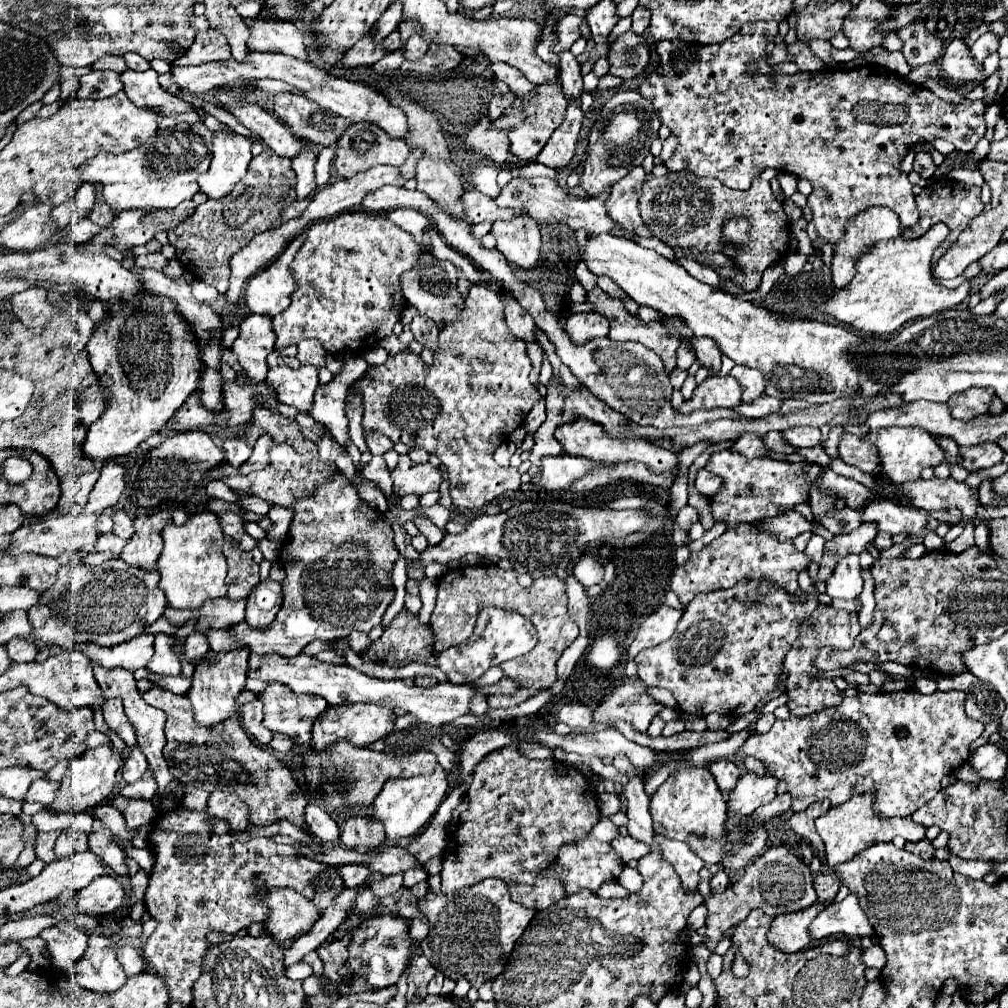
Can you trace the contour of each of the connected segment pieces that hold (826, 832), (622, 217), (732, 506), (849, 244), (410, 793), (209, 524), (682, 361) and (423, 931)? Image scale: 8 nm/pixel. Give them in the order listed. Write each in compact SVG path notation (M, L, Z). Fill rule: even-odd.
M873 793L855 795L843 805L831 807L829 813L825 813L815 821L815 825L817 825L817 833L825 841L825 855L827 855L829 867L849 861L869 845L875 845L881 841L893 841L893 837L903 837L905 841L921 841L925 839L925 831L927 831L923 825L917 825L911 817L893 817L893 819L877 817L877 813L873 813Z
M635 167L627 177L623 177L621 181L617 181L617 185L613 185L611 197L605 203L605 207L607 213L613 217L613 221L617 221L617 225L625 227L631 233L647 235L649 231L641 223L637 207L637 201L641 197L641 187L643 187L643 169Z
M717 451L709 457L705 469L723 477L721 491L709 501L715 521L723 521L727 527L737 527L741 523L753 523L757 519L773 517L781 509L793 509L797 503L805 503L809 489L813 483L807 481L807 473L811 463L789 463L777 461L769 457L747 459L741 453L733 451Z
M869 207L865 211L861 211L859 215L851 217L851 221L847 221L845 225L845 235L841 241L837 241L833 245L833 267L831 267L831 275L833 275L833 285L835 287L845 287L853 277L855 277L855 261L857 257L869 249L871 245L879 243L879 241L887 241L887 239L895 239L901 235L901 223L899 217L889 209L889 207Z
M437 767L431 775L389 779L371 807L371 819L383 823L389 841L413 837L421 827L425 827L425 823L429 823L429 819L445 799L447 791L449 791L449 781L447 781L447 773L441 767Z
M203 511L193 515L185 525L167 525L161 533L163 537L163 553L157 561L157 571L161 575L159 587L165 591L167 595L167 603L173 609L199 609L203 605L203 601L207 599L219 599L227 595L227 585L225 585L225 577L227 577L227 563L225 557L221 553L223 549L223 531L219 525L219 519L215 513Z
M681 343L681 347L677 349L677 367L681 369L689 369L695 363L695 351L689 343Z
M411 919L411 935L417 939L417 947L425 939L427 933L429 933L429 927L425 919Z

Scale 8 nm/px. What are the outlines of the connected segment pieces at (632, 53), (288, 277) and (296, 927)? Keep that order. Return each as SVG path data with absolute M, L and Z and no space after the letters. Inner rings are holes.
M627 31L619 35L611 49L609 49L609 63L611 75L617 75L621 79L633 79L645 71L649 65L649 41L643 35L637 35L635 31Z
M305 231L293 237L285 251L269 267L249 279L245 291L245 305L249 313L265 313L273 317L289 307L291 295L297 287L291 273L291 263L303 243Z
M261 889L271 909L269 919L263 923L277 943L297 939L313 929L321 911L311 899L293 889Z

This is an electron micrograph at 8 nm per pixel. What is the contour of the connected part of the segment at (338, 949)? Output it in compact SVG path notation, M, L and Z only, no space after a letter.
M351 933L339 941L319 947L319 957L323 961L323 975L337 985L341 983L337 977L337 969L341 969L345 965L345 959L349 957L349 941L351 941Z

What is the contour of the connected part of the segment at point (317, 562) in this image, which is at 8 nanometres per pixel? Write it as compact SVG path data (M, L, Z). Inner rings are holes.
M287 443L273 445L269 453L271 465L263 471L233 475L223 481L235 491L247 491L273 505L295 509L291 537L285 541L279 559L287 573L282 583L281 613L265 629L255 629L247 621L231 629L211 629L207 633L209 647L213 651L251 647L251 651L259 655L277 653L281 657L293 657L313 639L337 641L349 637L353 631L369 633L381 623L385 609L395 597L391 575L399 553L393 543L391 525L385 521L383 513L369 507L357 495L357 489L345 481L335 465L325 465L321 461L307 463ZM331 473L339 473L339 477L327 481ZM299 609L305 609L317 621L317 629L313 635L305 633L305 637L289 639L285 635L285 619Z

